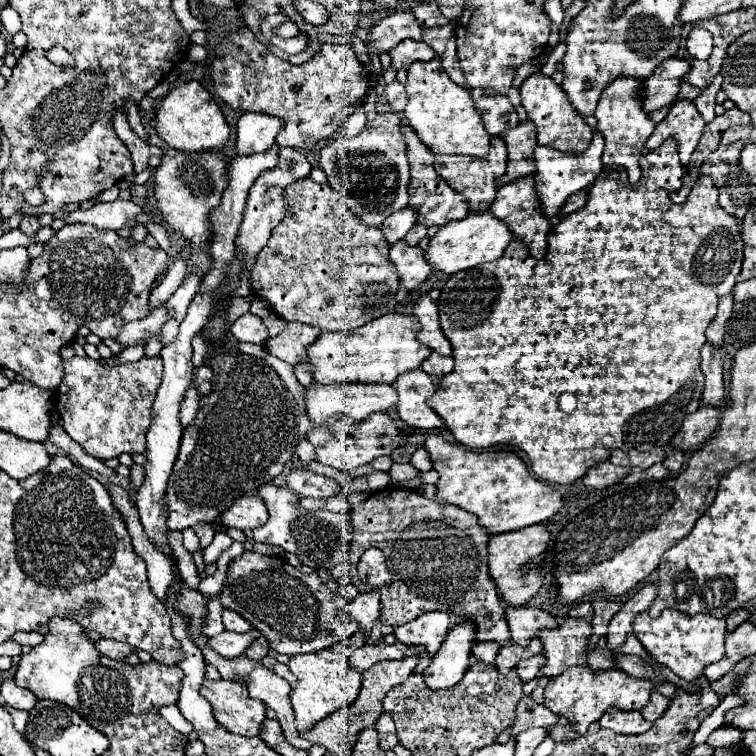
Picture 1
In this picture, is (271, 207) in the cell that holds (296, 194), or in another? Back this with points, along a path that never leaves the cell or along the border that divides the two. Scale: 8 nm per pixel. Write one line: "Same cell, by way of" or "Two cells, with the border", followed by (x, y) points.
Two cells, with the border (264, 246), (268, 243), (272, 230), (280, 224), (284, 219), (285, 213), (288, 211), (288, 203), (285, 199), (286, 188), (300, 178), (310, 177)

